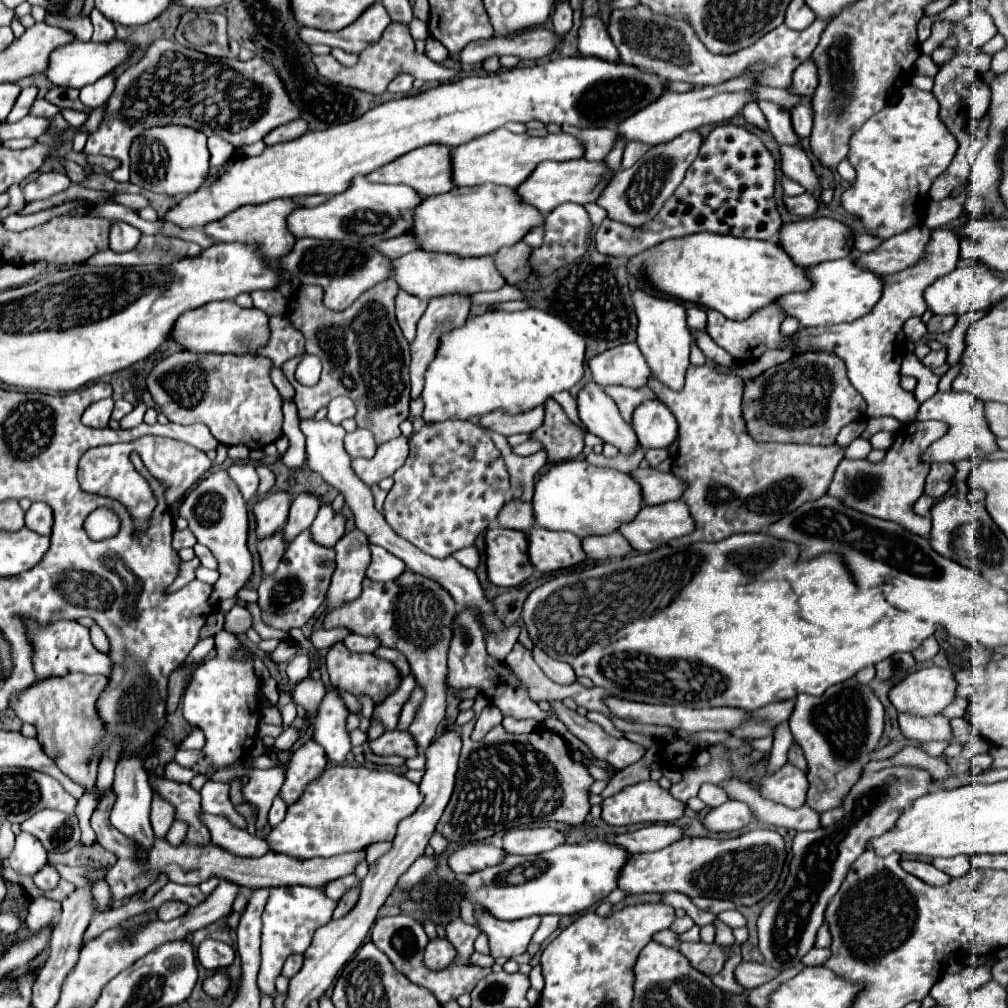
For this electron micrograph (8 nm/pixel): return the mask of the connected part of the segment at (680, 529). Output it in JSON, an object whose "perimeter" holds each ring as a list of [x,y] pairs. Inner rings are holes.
{"perimeter":[[[676,499],[654,507],[646,505],[636,515],[636,521],[620,527],[620,533],[628,537],[630,545],[636,551],[648,553],[666,545],[672,539],[690,535],[694,527],[696,525],[688,505],[682,499]]]}

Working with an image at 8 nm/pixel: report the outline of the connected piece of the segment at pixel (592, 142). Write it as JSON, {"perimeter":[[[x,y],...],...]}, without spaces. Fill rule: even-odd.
{"perimeter":[[[562,125],[562,131],[584,141],[584,145],[586,145],[584,159],[588,159],[588,161],[602,161],[610,153],[610,149],[614,147],[614,141],[616,141],[616,131],[606,129],[606,127],[582,129],[582,127],[572,127],[572,125]]]}

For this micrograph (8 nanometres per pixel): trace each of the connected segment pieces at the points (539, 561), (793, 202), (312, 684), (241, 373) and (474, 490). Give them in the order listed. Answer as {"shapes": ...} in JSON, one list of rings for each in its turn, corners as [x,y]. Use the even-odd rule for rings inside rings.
{"shapes":[[[[532,527],[528,531],[528,555],[532,565],[542,573],[574,567],[586,559],[582,539],[566,531],[550,531]]],[[[802,193],[796,197],[782,197],[782,201],[784,201],[784,207],[788,209],[788,213],[798,215],[798,217],[812,217],[818,209],[818,201],[808,193]]],[[[304,679],[296,685],[292,699],[294,699],[296,705],[302,705],[308,713],[314,713],[318,703],[322,701],[324,693],[326,693],[326,687],[324,687],[322,679]]],[[[178,351],[146,373],[146,387],[160,407],[160,411],[174,423],[204,423],[210,433],[224,445],[244,443],[250,449],[262,449],[268,443],[274,443],[282,435],[282,397],[270,379],[272,361],[258,355],[216,355],[216,353],[192,353]]],[[[442,421],[440,425],[424,425],[410,437],[410,455],[392,477],[394,487],[384,503],[386,523],[402,539],[440,559],[450,557],[458,549],[474,545],[476,537],[494,523],[502,505],[508,501],[510,491],[510,475],[500,451],[484,429],[468,421]]]]}

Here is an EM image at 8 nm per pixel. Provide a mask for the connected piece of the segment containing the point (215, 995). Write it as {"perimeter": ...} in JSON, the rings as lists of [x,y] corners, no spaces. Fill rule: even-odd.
{"perimeter":[[[214,973],[204,981],[204,993],[212,999],[222,999],[232,989],[232,979],[228,973]]]}

